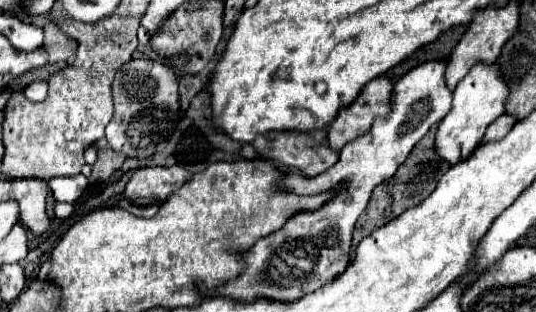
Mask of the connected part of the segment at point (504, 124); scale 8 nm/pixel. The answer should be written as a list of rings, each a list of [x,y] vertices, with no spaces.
[[[509,113],[499,115],[499,119],[495,119],[495,121],[489,125],[483,143],[485,143],[485,141],[489,143],[489,141],[495,141],[495,139],[503,139],[505,133],[507,133],[515,123],[517,123],[517,117],[511,117]]]

